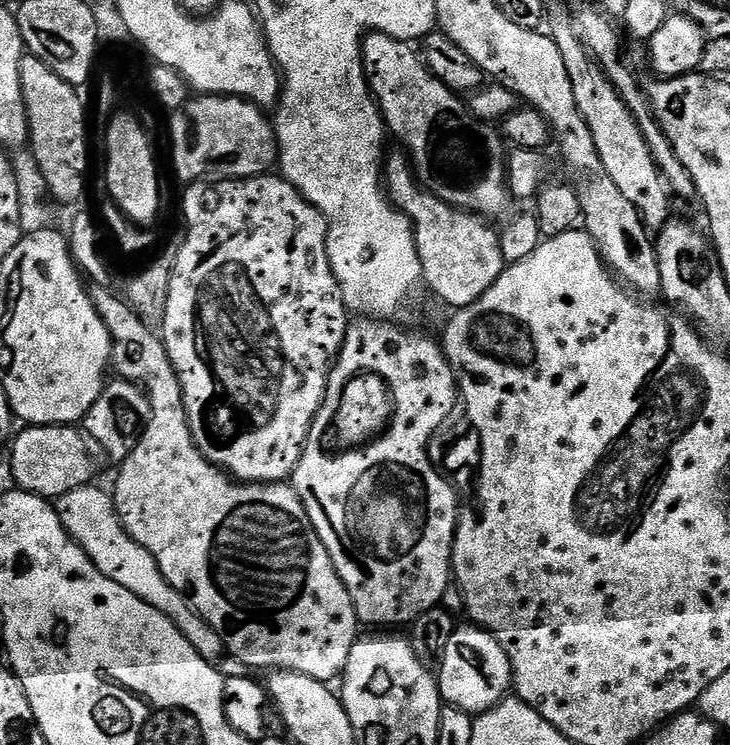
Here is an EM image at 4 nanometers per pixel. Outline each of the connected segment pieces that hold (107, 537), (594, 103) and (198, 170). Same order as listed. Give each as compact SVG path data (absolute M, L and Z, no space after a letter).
M95 483L84 484L55 501L56 513L59 514L62 526L72 537L72 541L92 559L94 566L98 566L102 574L106 574L106 578L118 582L118 586L126 586L130 594L142 598L142 602L154 606L154 610L166 614L166 618L174 622L182 638L186 638L186 642L194 646L202 659L209 662L223 660L226 649L220 635L193 610L192 603L181 592L174 590L174 586L166 582L150 550L138 546L138 542L128 537L119 516L116 515L115 499L96 487Z
M549 11L546 16L546 28L552 41L562 54L562 63L566 65L566 74L570 74L570 86L574 90L574 102L586 122L590 126L590 134L594 138L594 146L598 146L598 158L602 158L602 166L610 178L614 178L614 186L622 190L626 202L630 202L638 210L644 227L659 230L668 223L668 200L670 193L656 169L654 158L650 154L650 146L642 134L632 111L622 102L620 95L608 80L607 74L601 70L599 63L592 59L588 48L580 40L576 25L571 15L564 12Z
M197 95L189 99L179 112L171 113L172 119L172 160L176 163L176 172L184 182L200 182L209 172L212 178L244 180L247 176L262 176L268 168L277 163L278 145L276 130L271 119L263 116L261 109L252 101L239 96Z

